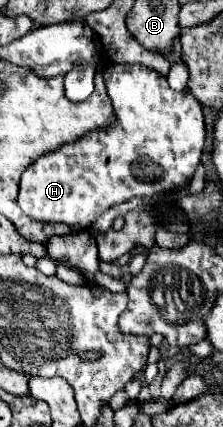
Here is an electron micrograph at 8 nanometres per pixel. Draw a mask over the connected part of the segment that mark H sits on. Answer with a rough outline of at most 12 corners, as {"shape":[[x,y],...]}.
{"shape":[[106,65],[114,121],[40,155],[24,215],[90,229],[192,181],[202,105]]}

